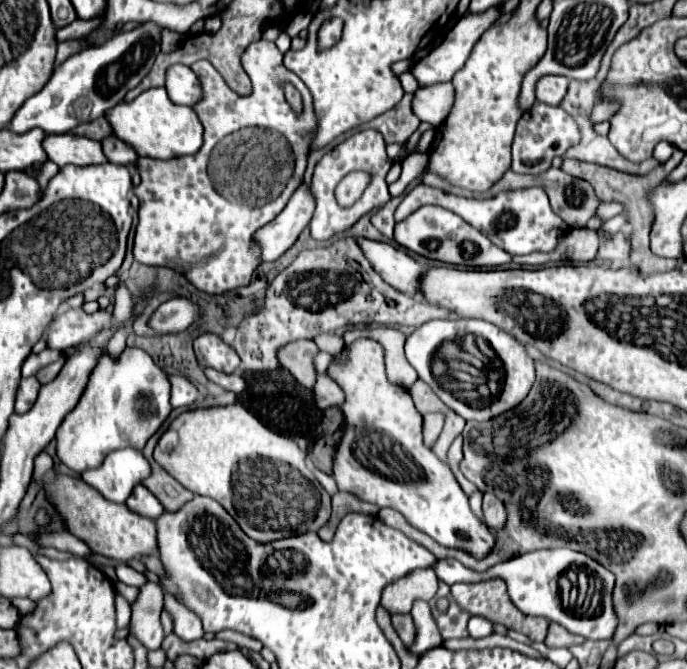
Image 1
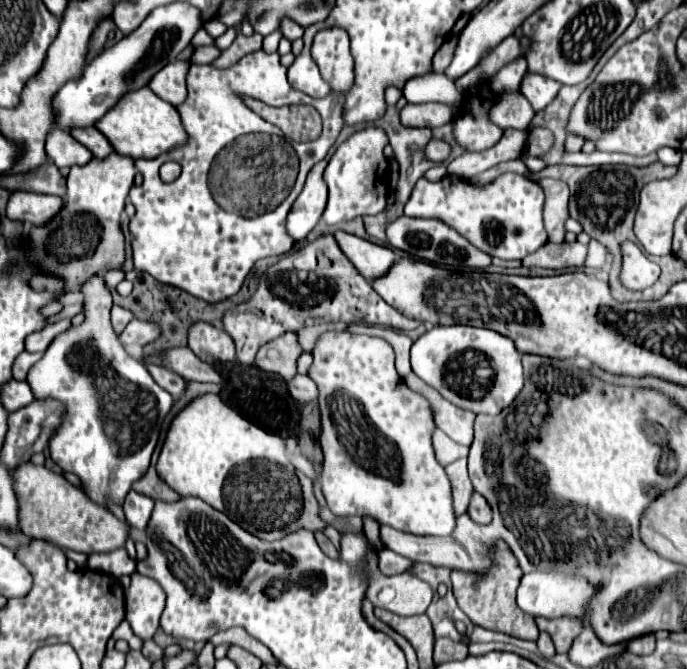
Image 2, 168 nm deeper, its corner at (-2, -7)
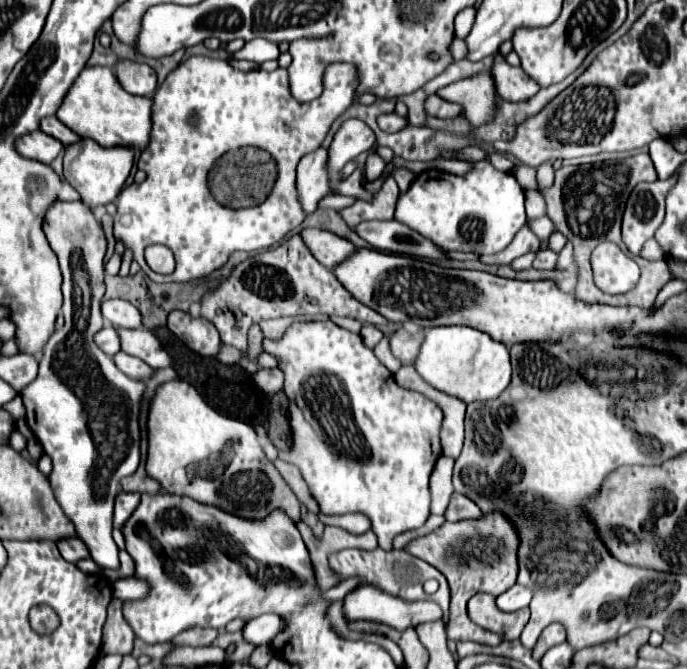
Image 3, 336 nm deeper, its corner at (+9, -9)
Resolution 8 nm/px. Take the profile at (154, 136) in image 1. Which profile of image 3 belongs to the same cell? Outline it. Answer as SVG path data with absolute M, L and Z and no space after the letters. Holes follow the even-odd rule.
M85 66L73 82L73 88L65 94L57 118L81 138L91 138L101 146L131 146L143 150L151 130L151 100L125 92L113 68Z

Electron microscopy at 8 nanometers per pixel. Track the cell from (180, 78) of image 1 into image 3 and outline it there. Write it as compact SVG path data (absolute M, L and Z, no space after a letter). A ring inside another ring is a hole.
M119 60L115 64L115 76L129 94L147 96L153 94L157 88L157 74L151 66L133 62L133 60Z

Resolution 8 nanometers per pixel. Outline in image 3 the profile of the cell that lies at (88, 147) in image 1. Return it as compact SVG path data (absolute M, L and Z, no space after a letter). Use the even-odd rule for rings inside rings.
M41 130L25 134L25 136L21 136L21 140L17 140L17 152L21 152L21 156L39 160L43 164L51 164L51 160L61 150L63 150L63 144Z

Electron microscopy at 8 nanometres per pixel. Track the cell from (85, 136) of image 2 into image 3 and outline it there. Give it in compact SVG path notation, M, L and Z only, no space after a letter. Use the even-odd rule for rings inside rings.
M49 116L49 118L41 120L39 130L45 132L45 134L49 134L49 136L53 136L53 138L57 138L65 146L69 146L69 144L73 144L73 142L79 140L79 136L73 130L69 130L65 124L61 124L55 116Z

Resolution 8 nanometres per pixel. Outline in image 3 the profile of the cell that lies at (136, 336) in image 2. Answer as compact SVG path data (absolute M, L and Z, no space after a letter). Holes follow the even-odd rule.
M103 326L101 332L97 332L95 336L95 344L109 356L117 354L119 352L119 336L115 332L113 326Z

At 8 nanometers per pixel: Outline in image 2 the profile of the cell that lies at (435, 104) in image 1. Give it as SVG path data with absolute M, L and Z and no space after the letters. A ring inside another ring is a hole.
M426 102L426 104L406 104L400 112L404 126L412 128L436 128L448 124L454 118L454 110L448 104Z

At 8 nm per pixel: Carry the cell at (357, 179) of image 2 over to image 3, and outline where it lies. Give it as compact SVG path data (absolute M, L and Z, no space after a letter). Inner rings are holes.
M349 118L341 124L341 128L337 130L331 146L329 146L329 176L331 182L337 184L339 182L339 170L357 154L371 150L375 144L375 134L373 130L357 120L357 118Z

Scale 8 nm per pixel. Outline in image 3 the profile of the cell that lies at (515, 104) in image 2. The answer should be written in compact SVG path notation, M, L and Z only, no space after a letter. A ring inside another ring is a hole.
M489 72L453 82L445 88L439 88L437 94L447 102L463 106L465 115L473 126L489 122L497 110L495 84Z

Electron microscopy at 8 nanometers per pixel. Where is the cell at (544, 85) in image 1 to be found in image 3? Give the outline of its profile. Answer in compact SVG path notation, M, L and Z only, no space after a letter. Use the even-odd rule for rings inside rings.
M495 54L491 72L493 72L497 96L507 102L527 100L539 90L539 84L535 80L529 80L529 76L523 72L523 68L515 68L515 66L507 64L503 54Z

